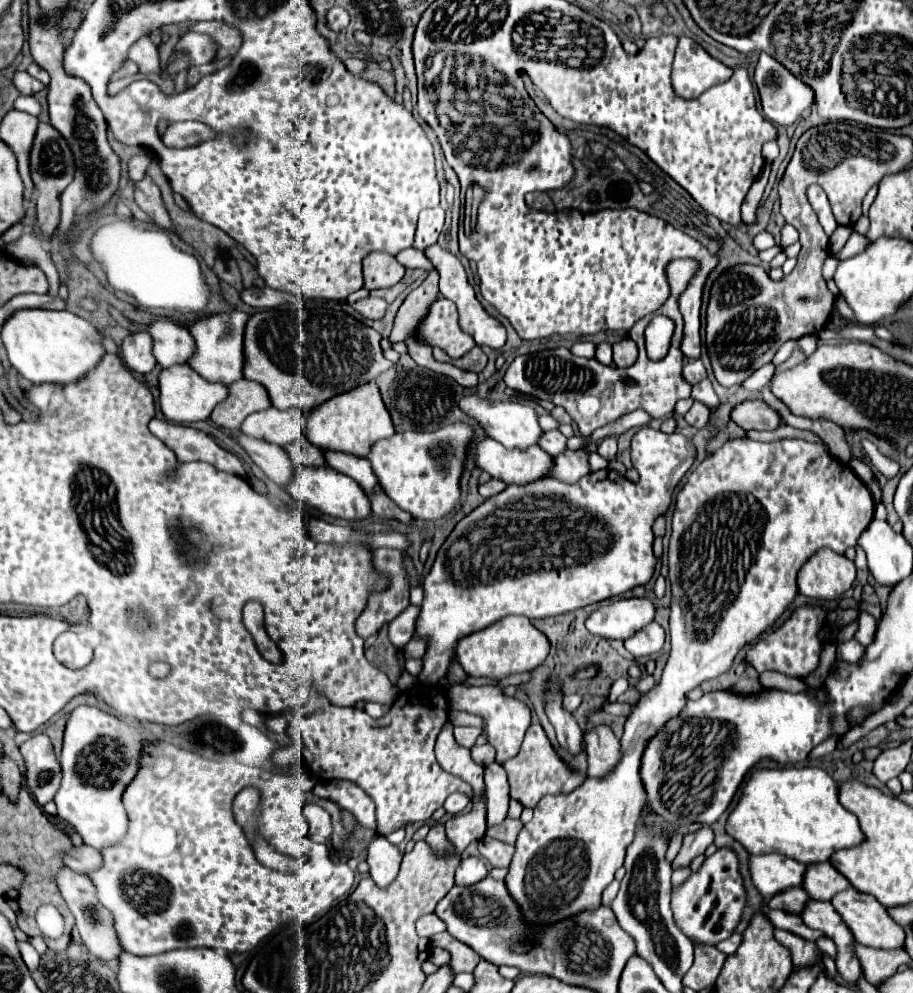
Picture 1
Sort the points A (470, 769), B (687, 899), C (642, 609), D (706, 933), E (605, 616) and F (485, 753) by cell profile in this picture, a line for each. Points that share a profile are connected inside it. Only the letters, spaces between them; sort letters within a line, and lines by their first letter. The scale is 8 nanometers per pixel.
A
B D
C E
F

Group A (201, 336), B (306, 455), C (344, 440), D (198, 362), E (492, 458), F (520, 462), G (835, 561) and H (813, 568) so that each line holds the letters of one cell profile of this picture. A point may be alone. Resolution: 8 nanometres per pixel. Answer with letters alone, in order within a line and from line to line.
A D
B
C
E F
G H

